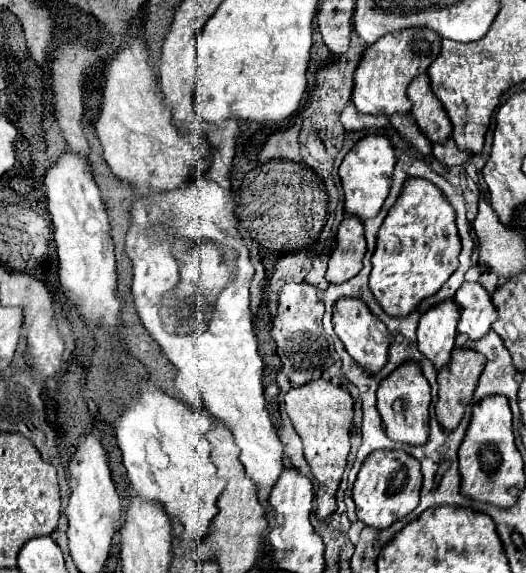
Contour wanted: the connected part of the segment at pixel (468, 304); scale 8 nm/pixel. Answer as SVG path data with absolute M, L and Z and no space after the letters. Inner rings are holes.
M463 283L455 295L455 301L461 307L457 331L469 335L469 343L485 337L497 319L497 309L491 303L491 295L479 283Z

